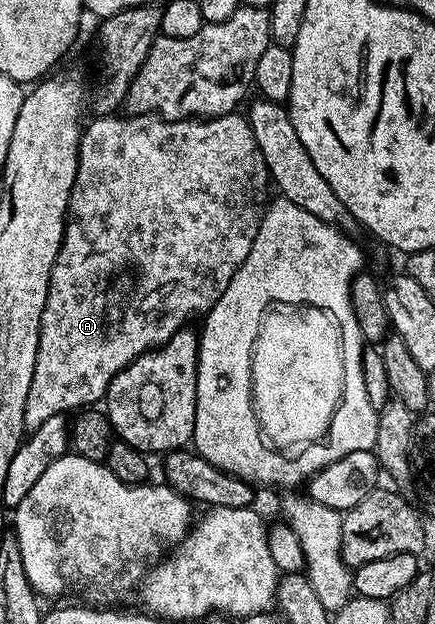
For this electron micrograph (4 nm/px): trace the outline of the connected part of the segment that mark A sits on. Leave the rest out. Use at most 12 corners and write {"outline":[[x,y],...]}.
{"outline":[[93,116],[25,430],[95,406],[258,235],[247,116]]}

